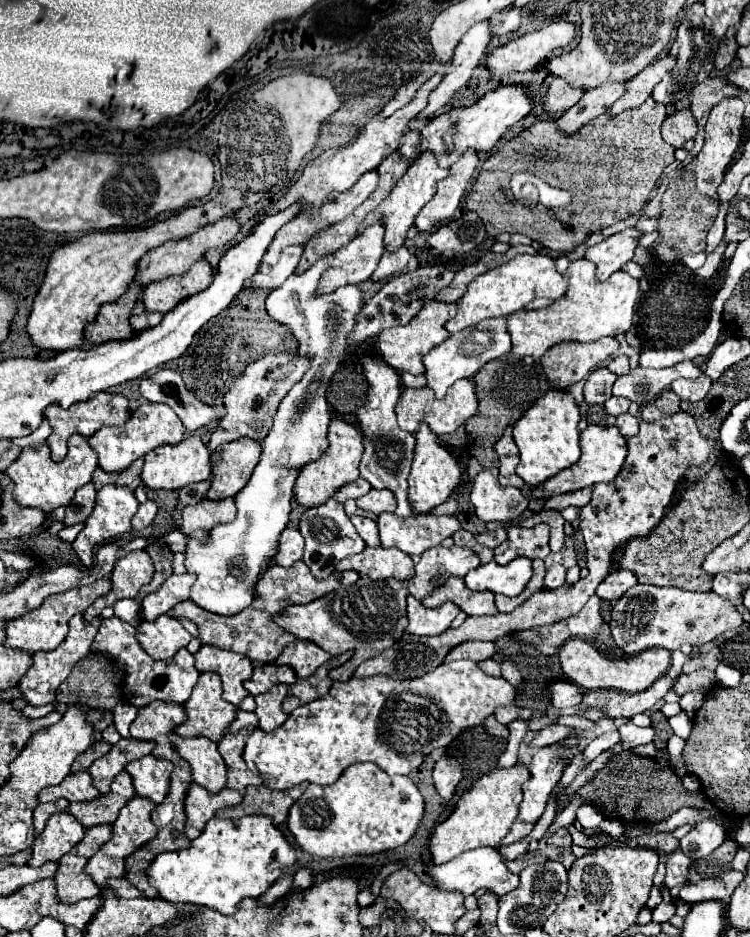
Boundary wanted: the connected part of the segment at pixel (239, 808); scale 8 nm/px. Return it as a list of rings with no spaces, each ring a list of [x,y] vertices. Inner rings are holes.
[[[266,785],[246,787],[246,795],[240,805],[220,809],[216,815],[220,819],[238,819],[242,815],[268,815],[276,825],[280,825],[286,821],[288,809],[302,791],[304,785],[294,787],[290,791],[270,791]]]

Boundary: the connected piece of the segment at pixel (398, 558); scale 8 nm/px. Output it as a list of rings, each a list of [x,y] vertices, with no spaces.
[[[366,547],[354,557],[346,557],[336,565],[336,571],[358,571],[362,577],[370,579],[400,579],[406,581],[414,575],[414,563],[410,555],[384,547]]]

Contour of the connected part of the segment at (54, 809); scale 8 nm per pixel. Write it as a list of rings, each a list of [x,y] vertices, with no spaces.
[[[58,799],[54,803],[40,803],[36,809],[34,809],[34,829],[36,829],[36,835],[42,833],[46,821],[50,819],[50,815],[58,813],[58,811],[64,811],[68,807],[68,803],[64,799]]]

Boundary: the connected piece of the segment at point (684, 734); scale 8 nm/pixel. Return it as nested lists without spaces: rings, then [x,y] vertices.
[[[682,711],[680,715],[676,715],[676,717],[670,719],[670,727],[672,727],[674,735],[678,735],[682,739],[688,739],[688,735],[692,731],[692,719]]]

